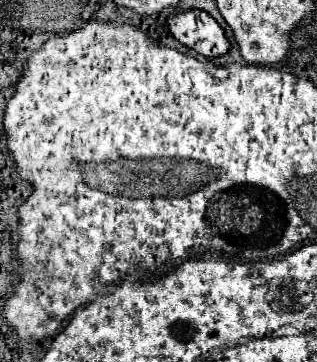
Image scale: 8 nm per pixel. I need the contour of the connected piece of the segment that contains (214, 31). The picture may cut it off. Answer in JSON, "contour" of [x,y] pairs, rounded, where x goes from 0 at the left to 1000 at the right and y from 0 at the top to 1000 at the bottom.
{"contour":[[[593,28],[530,50],[543,99],[650,160],[707,155],[726,138],[726,116],[694,66],[644,28]]]}

